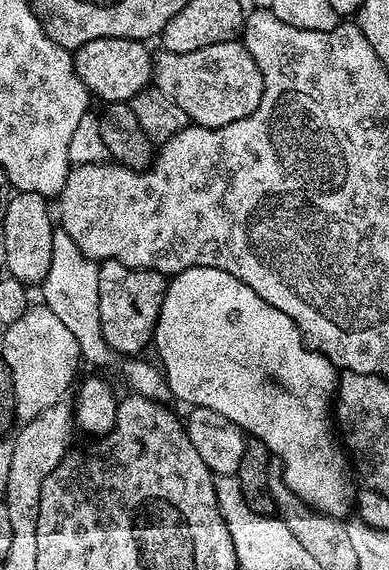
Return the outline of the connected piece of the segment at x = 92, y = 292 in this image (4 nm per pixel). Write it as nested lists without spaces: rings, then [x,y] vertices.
[[[61,228],[55,229],[52,240],[52,259],[50,268],[40,285],[43,305],[60,319],[80,346],[83,361],[100,368],[112,368],[120,361],[120,372],[130,390],[135,395],[148,397],[158,403],[167,403],[171,399],[170,388],[167,386],[161,369],[142,360],[143,357],[121,357],[114,348],[108,346],[100,326],[99,306],[99,265],[88,259],[70,235]]]

